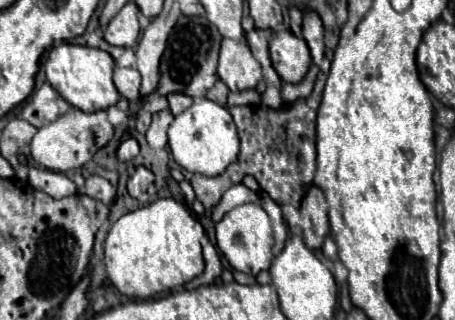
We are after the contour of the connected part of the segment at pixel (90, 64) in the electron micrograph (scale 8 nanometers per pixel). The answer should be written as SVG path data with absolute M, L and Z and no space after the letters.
M62 43L48 51L44 59L44 71L48 71L48 83L74 107L82 111L102 111L118 103L120 93L114 87L112 71L114 71L114 59L110 53L102 49L92 49L84 45L72 45Z

